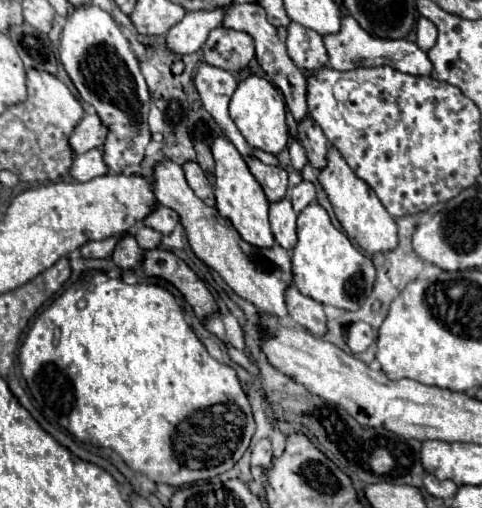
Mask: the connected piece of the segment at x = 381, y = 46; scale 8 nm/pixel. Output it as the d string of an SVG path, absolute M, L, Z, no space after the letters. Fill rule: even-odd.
M345 16L341 22L341 32L337 34L329 34L323 36L325 46L327 46L327 54L329 54L329 66L345 72L345 70L355 70L355 68L375 68L375 66L391 66L399 72L405 74L419 74L419 76L427 76L433 70L431 60L427 58L427 54L415 44L409 42L405 38L399 40L383 40L377 36L371 36L367 30L363 30L359 26L359 22L353 16Z

